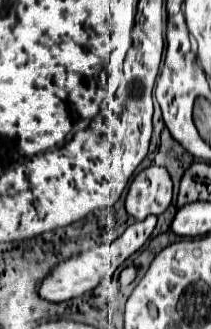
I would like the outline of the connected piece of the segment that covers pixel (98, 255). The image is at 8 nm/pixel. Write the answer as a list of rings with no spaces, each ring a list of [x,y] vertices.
[[[149,215],[145,221],[137,221],[133,223],[131,227],[127,227],[127,231],[115,239],[113,243],[107,243],[107,245],[101,245],[101,247],[95,247],[91,251],[85,251],[85,253],[79,253],[77,257],[71,257],[63,263],[59,263],[51,275],[47,279],[41,281],[39,285],[39,295],[47,301],[53,301],[53,303],[59,303],[59,301],[67,301],[67,299],[73,299],[73,297],[79,297],[83,293],[89,293],[93,291],[103,279],[111,279],[115,275],[115,271],[119,269],[119,265],[123,261],[127,261],[135,251],[139,251],[147,239],[151,237],[153,229],[157,225],[157,217]]]

